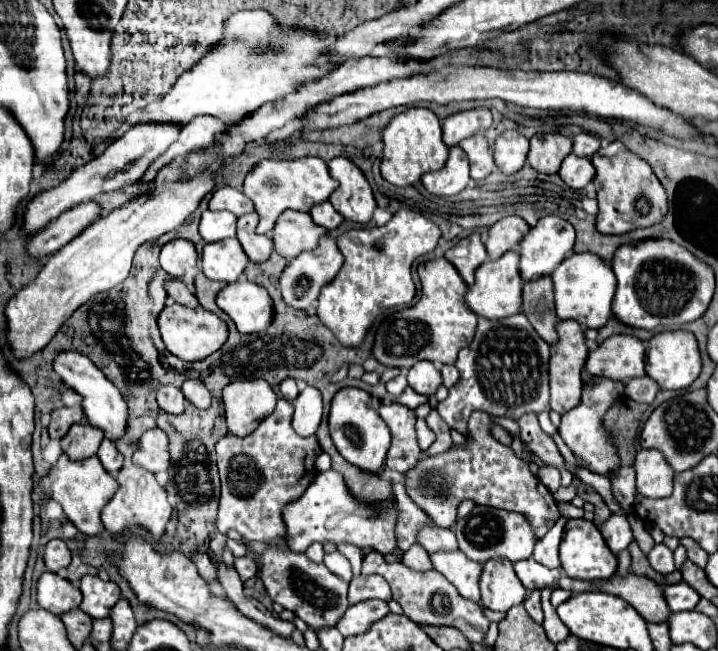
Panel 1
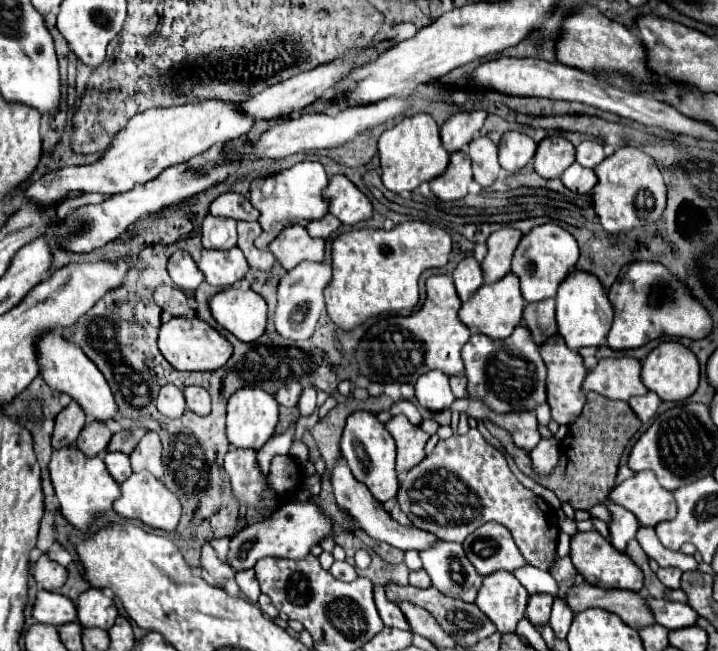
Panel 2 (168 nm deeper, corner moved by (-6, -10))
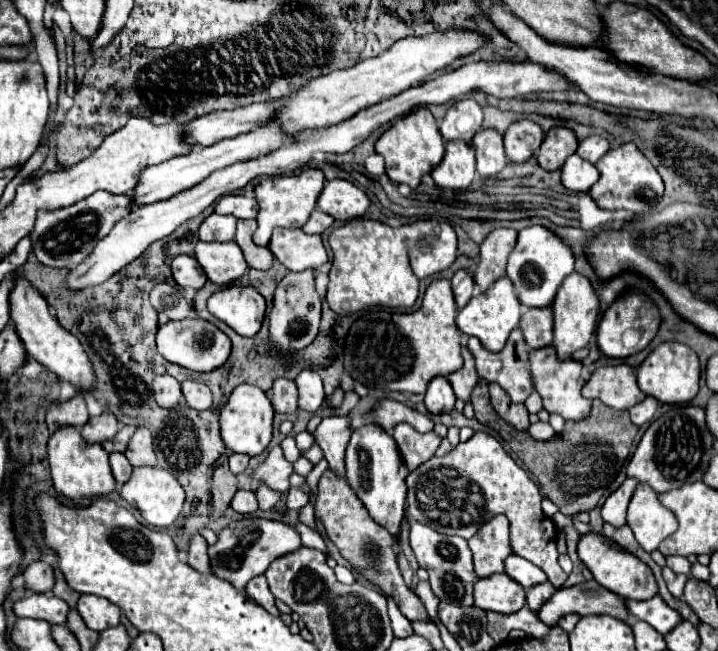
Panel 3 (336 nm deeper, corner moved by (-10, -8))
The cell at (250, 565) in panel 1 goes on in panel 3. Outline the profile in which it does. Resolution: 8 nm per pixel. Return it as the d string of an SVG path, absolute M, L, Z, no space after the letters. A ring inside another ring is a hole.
M257 576L257 578L253 578L253 580L247 584L245 594L247 594L255 604L259 604L261 608L265 608L269 614L273 614L273 616L279 616L279 614L281 614L281 612L277 610L277 606L275 606L275 598L273 598L273 594L271 594L269 588L267 588L267 580L265 580L265 576Z

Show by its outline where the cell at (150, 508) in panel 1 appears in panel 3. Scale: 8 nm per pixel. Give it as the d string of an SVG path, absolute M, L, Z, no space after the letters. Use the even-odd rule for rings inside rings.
M139 466L139 468L135 468L129 482L123 484L121 496L141 512L141 516L145 518L145 522L149 526L155 526L155 528L171 526L177 520L177 516L183 508L183 502L185 502L183 486L175 480L175 476L171 472L167 472L159 466Z

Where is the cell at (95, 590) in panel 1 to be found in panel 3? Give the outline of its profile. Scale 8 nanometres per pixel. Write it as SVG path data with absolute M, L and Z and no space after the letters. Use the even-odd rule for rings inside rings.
M83 594L79 598L77 612L81 614L87 628L91 628L95 632L117 626L119 616L121 616L121 612L119 612L119 608L115 608L115 604L111 604L107 598L93 596L93 594Z

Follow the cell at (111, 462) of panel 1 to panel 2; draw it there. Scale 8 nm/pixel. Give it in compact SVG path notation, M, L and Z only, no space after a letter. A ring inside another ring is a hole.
M105 452L105 454L103 454L103 462L105 462L109 474L113 476L113 480L119 482L119 484L125 482L125 480L133 474L131 464L129 464L129 456L125 456L125 454L119 454L119 452Z

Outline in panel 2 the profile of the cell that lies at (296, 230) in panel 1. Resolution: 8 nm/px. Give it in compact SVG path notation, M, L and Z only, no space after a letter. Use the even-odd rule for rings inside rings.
M289 226L269 244L269 250L285 270L293 270L303 260L321 262L325 254L325 240L311 238L303 226Z

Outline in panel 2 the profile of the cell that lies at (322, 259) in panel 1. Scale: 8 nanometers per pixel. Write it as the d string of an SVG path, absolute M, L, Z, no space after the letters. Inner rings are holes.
M301 262L299 266L295 266L291 272L287 272L281 282L279 282L279 290L277 290L277 312L275 312L275 328L279 334L283 334L285 338L291 340L307 340L313 330L315 324L321 316L321 312L325 310L325 296L323 290L325 286L331 282L333 278L333 268L325 262Z

